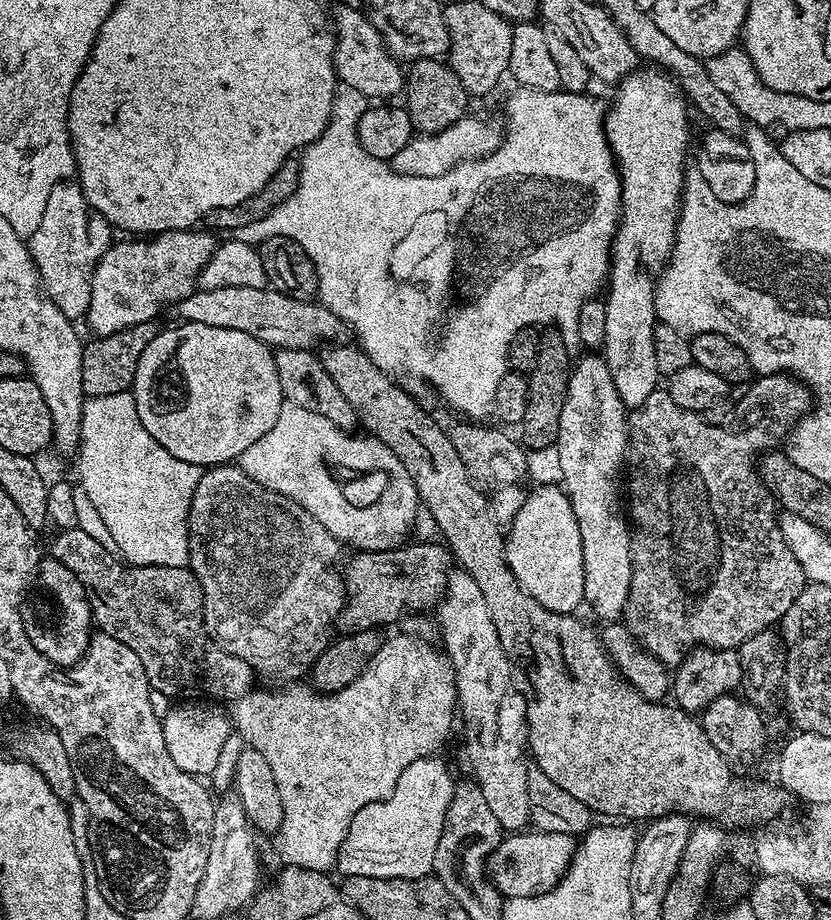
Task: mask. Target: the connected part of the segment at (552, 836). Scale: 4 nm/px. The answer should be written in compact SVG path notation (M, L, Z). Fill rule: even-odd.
M557 832L513 833L501 839L488 856L486 872L493 887L507 899L536 896L552 889L568 872L577 847L575 837Z

